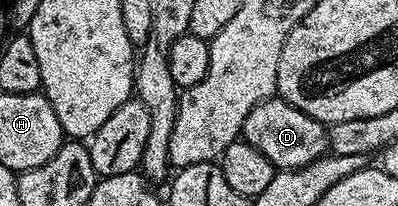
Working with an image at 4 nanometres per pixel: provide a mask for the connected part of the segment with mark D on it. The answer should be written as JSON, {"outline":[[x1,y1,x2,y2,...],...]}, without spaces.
{"outline":[[270,99,253,108,251,115,247,115,241,132,244,141,263,151,263,155,271,159,273,168,277,171,298,169,317,161,327,153,326,126,311,115,299,111,291,103,280,99]]}

